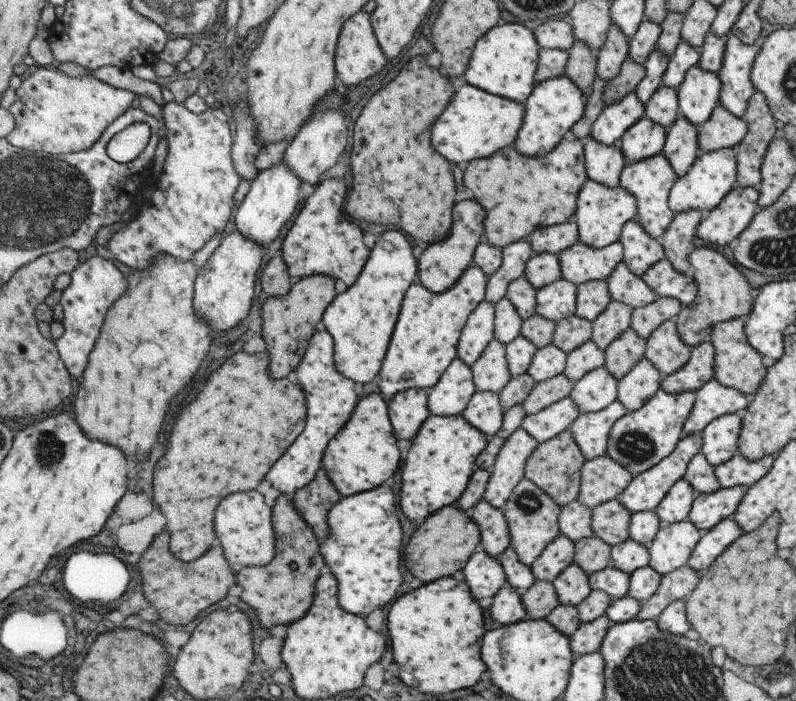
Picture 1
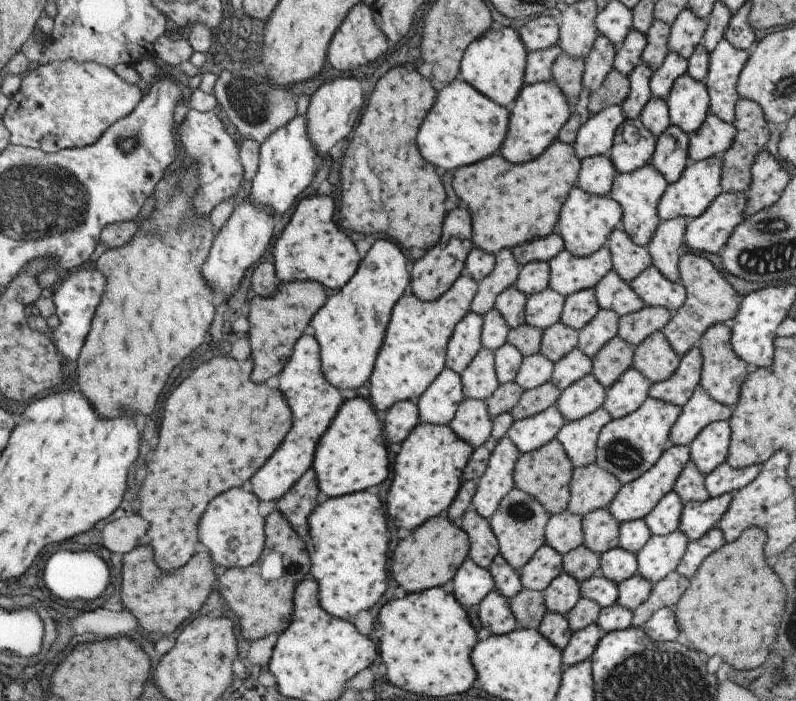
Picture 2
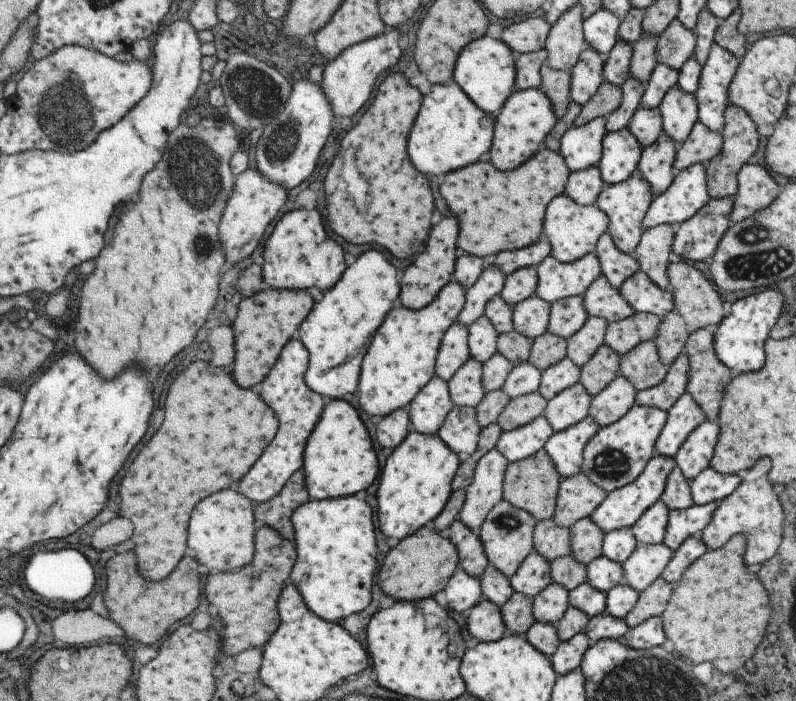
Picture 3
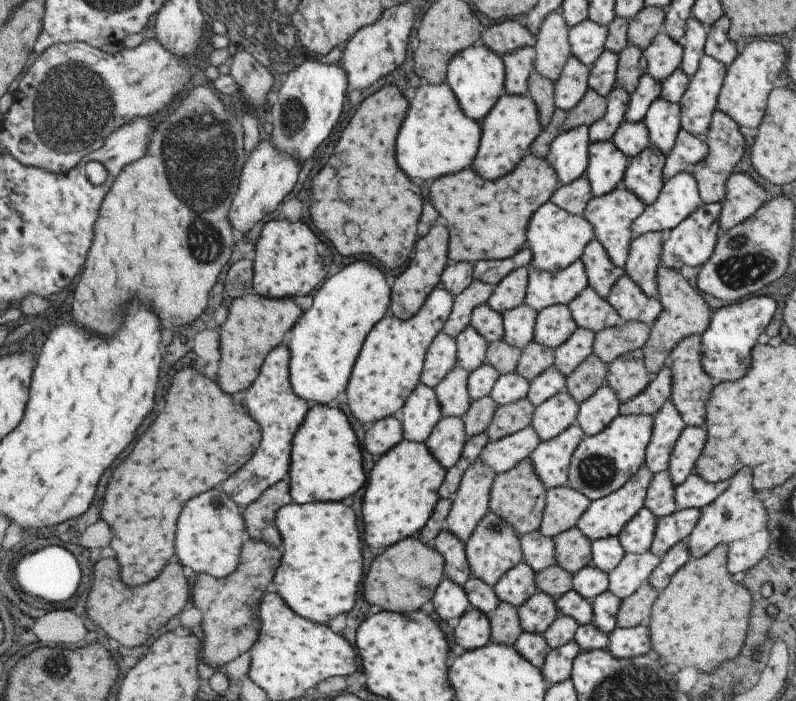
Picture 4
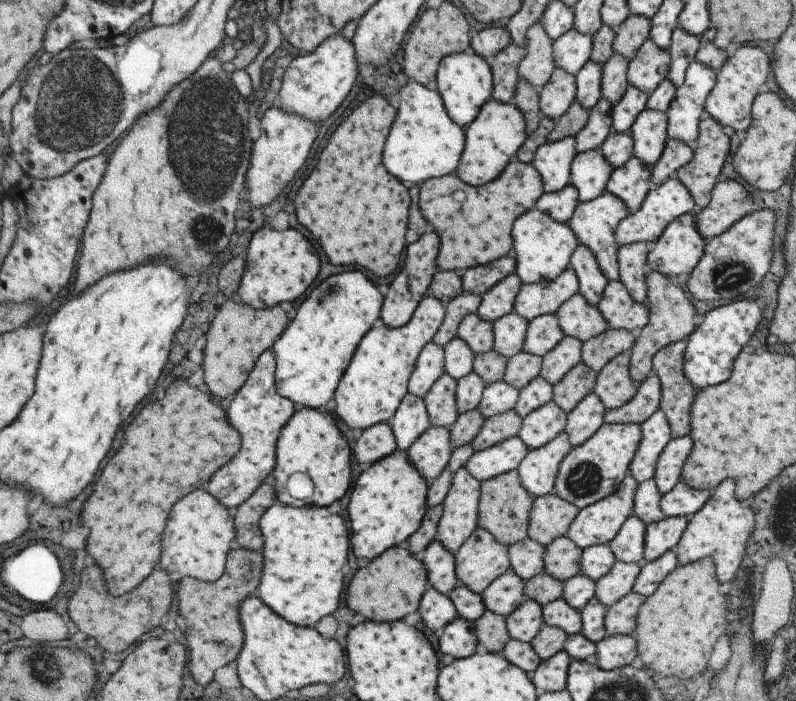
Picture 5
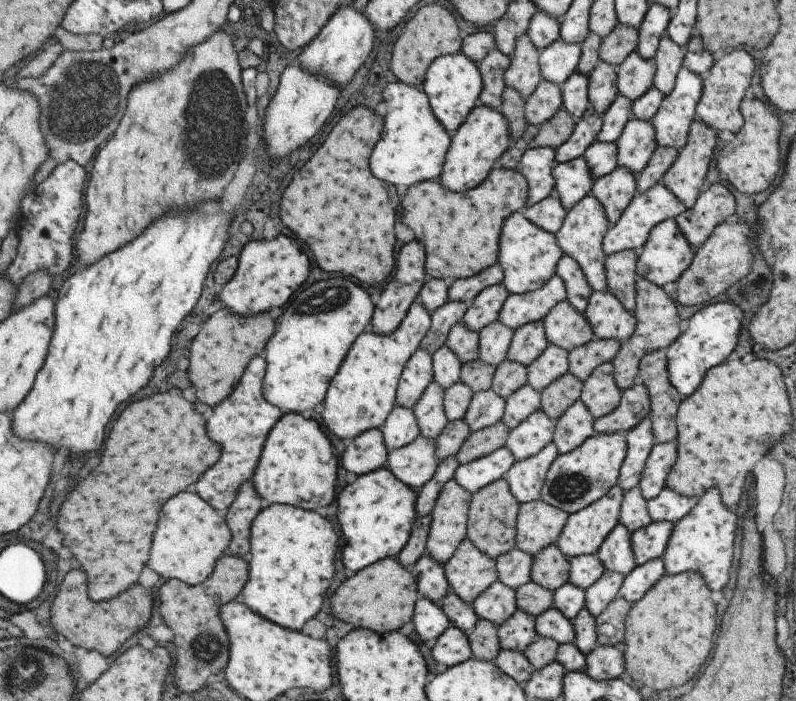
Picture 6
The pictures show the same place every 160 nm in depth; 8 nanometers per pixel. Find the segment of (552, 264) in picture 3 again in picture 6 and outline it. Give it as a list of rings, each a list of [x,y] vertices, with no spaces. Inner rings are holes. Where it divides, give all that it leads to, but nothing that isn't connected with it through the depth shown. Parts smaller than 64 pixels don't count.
[[[555,274],[538,289],[507,295],[497,320],[515,330],[525,323],[541,321],[555,304],[565,298],[566,290],[563,281]]]

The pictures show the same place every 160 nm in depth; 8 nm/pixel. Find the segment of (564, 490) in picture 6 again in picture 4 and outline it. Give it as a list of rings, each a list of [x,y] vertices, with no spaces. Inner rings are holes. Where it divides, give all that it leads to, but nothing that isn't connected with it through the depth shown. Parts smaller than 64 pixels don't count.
[[[617,415],[597,434],[585,435],[575,447],[567,467],[567,486],[595,500],[621,488],[644,463],[651,436],[652,415]]]

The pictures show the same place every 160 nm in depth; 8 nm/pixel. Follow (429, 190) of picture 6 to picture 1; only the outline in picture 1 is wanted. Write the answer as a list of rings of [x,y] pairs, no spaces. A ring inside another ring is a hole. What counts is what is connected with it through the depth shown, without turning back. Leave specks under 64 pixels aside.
[[[569,134],[541,158],[521,156],[509,145],[487,158],[469,162],[463,172],[463,184],[485,210],[483,240],[500,249],[527,238],[535,229],[573,218],[576,196],[586,180],[582,141]]]

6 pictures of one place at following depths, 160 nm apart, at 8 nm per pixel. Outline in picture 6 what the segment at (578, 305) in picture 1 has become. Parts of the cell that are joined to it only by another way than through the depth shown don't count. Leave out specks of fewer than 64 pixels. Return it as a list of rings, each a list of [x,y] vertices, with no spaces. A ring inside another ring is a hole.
[[[541,321],[525,323],[513,330],[505,359],[527,366],[547,345],[548,340]]]

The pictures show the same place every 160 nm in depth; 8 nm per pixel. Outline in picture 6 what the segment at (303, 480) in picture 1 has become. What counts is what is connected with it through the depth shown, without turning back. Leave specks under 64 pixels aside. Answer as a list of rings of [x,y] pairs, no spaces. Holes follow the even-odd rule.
[[[265,354],[257,355],[249,363],[238,387],[209,420],[209,436],[219,444],[225,444],[225,456],[213,466],[197,484],[199,496],[205,496],[209,504],[225,514],[235,502],[240,488],[254,477],[261,455],[273,427],[282,419],[282,408],[269,402],[264,395],[264,380],[268,371]]]

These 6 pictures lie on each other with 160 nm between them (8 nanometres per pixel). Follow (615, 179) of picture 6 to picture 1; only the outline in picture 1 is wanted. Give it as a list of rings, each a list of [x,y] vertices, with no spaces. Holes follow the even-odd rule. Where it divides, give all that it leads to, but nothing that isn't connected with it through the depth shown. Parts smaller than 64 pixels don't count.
[[[681,114],[667,128],[661,154],[669,161],[678,177],[683,176],[701,154],[696,128]]]

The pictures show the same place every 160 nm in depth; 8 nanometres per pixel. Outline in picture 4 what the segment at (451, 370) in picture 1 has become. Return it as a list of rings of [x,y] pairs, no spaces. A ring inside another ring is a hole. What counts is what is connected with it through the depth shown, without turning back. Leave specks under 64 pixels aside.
[[[419,382],[405,399],[398,416],[402,426],[402,438],[424,442],[441,418],[435,391]]]

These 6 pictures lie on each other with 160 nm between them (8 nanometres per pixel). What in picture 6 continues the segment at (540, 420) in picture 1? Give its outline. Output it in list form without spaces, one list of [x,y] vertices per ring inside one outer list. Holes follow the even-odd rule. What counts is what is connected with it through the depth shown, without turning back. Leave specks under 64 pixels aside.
[[[503,445],[485,456],[459,465],[453,478],[472,495],[486,484],[503,477],[514,462],[513,455]]]

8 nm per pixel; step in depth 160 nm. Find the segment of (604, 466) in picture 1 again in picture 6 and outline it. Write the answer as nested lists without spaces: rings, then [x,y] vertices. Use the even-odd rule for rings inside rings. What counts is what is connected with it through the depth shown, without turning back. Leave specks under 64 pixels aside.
[[[541,499],[520,503],[516,516],[515,548],[533,556],[558,539],[568,514]]]

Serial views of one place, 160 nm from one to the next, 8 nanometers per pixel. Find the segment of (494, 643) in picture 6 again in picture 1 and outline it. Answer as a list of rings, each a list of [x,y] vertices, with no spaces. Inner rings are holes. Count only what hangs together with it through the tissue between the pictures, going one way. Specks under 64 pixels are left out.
[[[535,579],[533,584],[520,592],[520,599],[529,619],[544,619],[557,605],[557,595],[552,582]]]

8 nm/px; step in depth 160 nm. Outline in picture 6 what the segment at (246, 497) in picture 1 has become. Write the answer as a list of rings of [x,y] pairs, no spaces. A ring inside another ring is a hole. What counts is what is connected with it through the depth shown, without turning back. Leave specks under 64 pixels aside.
[[[181,492],[169,504],[165,504],[165,516],[161,516],[161,528],[157,528],[157,540],[153,540],[153,556],[149,566],[166,579],[185,581],[190,585],[204,583],[216,570],[216,564],[223,557],[223,552],[232,543],[233,533],[226,516],[205,502],[197,492]]]

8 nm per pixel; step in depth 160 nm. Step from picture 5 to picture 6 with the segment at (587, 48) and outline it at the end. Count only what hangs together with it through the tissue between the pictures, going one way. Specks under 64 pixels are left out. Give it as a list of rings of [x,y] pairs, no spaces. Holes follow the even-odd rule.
[[[559,38],[548,44],[538,56],[542,79],[560,85],[575,72],[580,54],[580,45],[577,43],[565,43]]]

